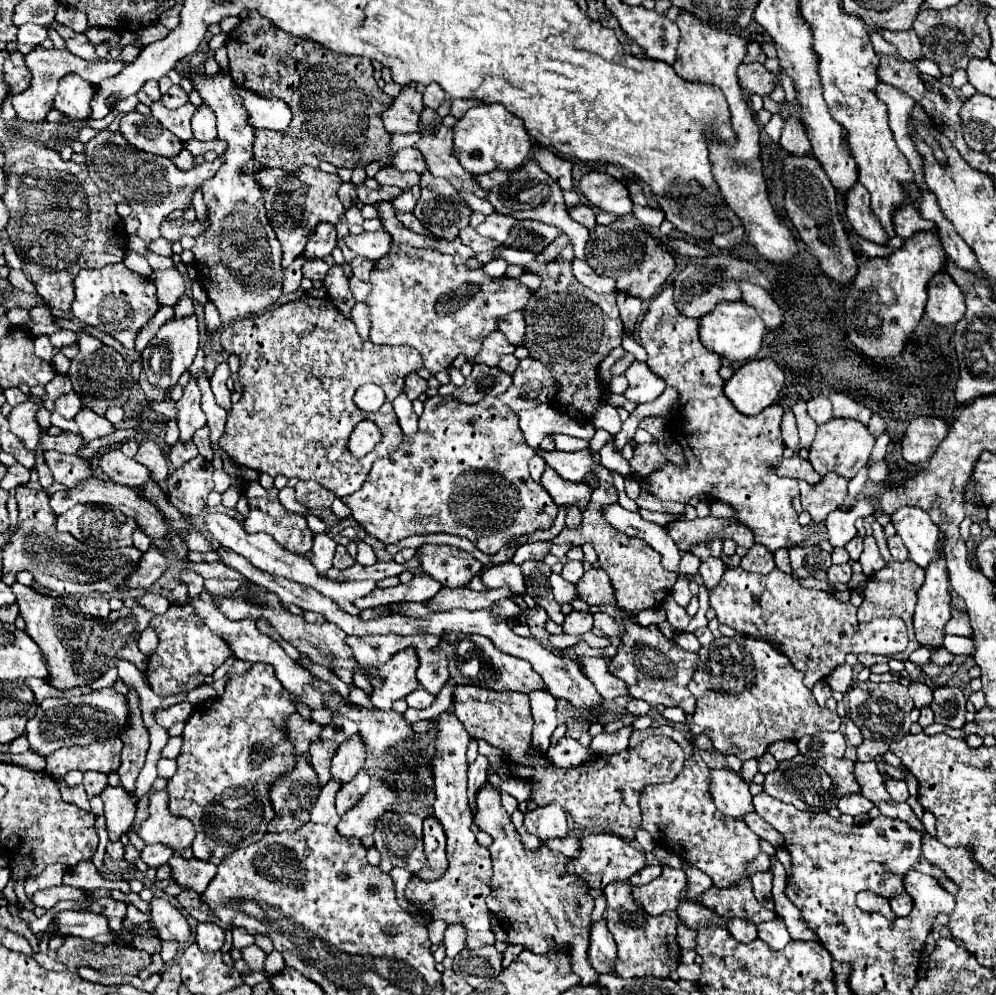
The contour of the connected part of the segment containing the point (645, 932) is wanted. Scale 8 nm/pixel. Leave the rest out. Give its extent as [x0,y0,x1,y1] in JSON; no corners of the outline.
[603,881,679,979]

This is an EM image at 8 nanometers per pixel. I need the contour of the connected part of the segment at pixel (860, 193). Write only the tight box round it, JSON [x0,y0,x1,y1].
[845,181,889,243]

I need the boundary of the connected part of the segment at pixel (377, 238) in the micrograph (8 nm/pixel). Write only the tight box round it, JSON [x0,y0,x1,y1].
[345,231,391,261]

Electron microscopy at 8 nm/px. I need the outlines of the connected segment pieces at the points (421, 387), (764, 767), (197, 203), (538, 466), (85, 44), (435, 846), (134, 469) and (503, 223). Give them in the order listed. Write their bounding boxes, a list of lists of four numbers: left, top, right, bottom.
[[405,375,427,401],[759,753,779,773],[193,187,209,220],[529,455,545,483],[51,23,99,63],[419,817,447,879],[101,451,151,487],[477,215,517,243]]

